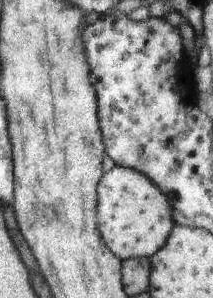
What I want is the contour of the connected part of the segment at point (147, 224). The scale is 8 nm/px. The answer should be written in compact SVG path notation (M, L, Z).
M115 166L98 184L98 230L106 246L118 258L152 258L175 225L166 195L141 171Z

